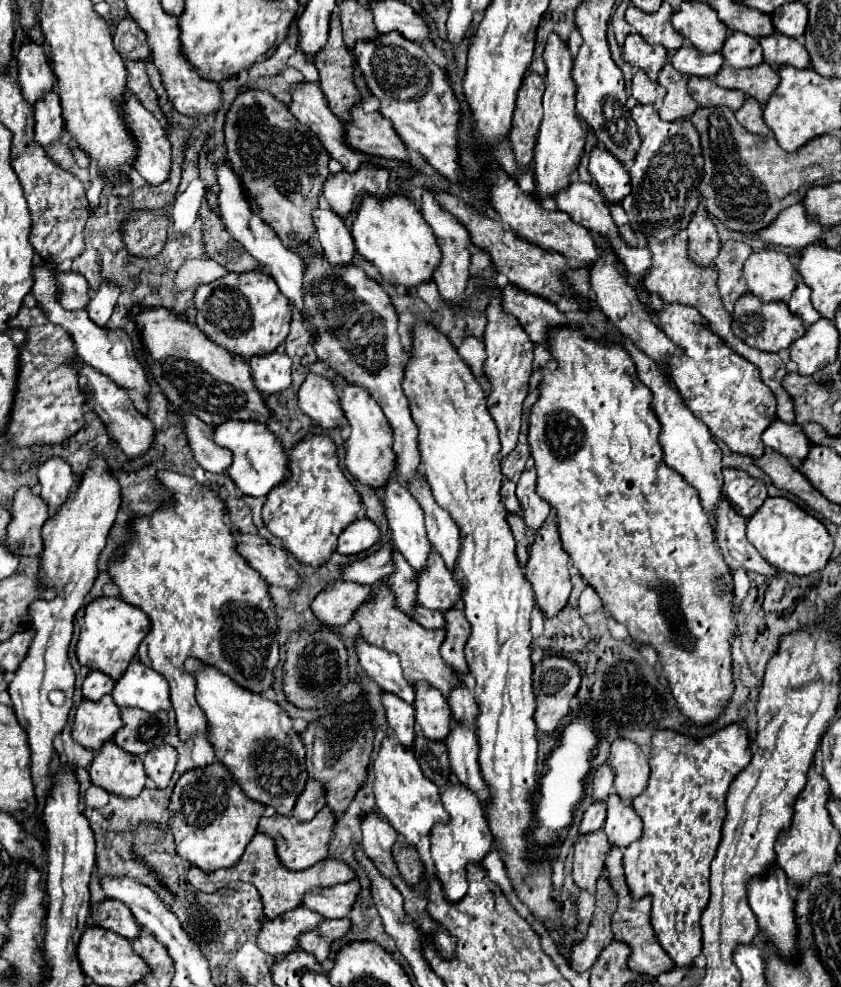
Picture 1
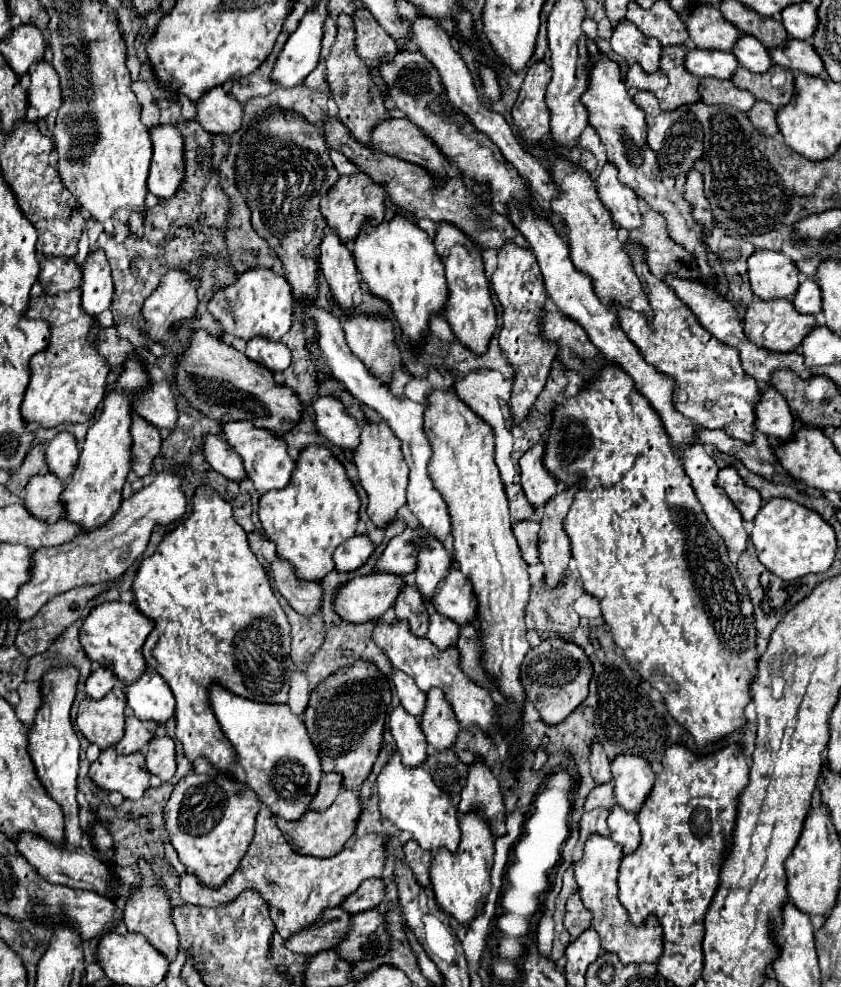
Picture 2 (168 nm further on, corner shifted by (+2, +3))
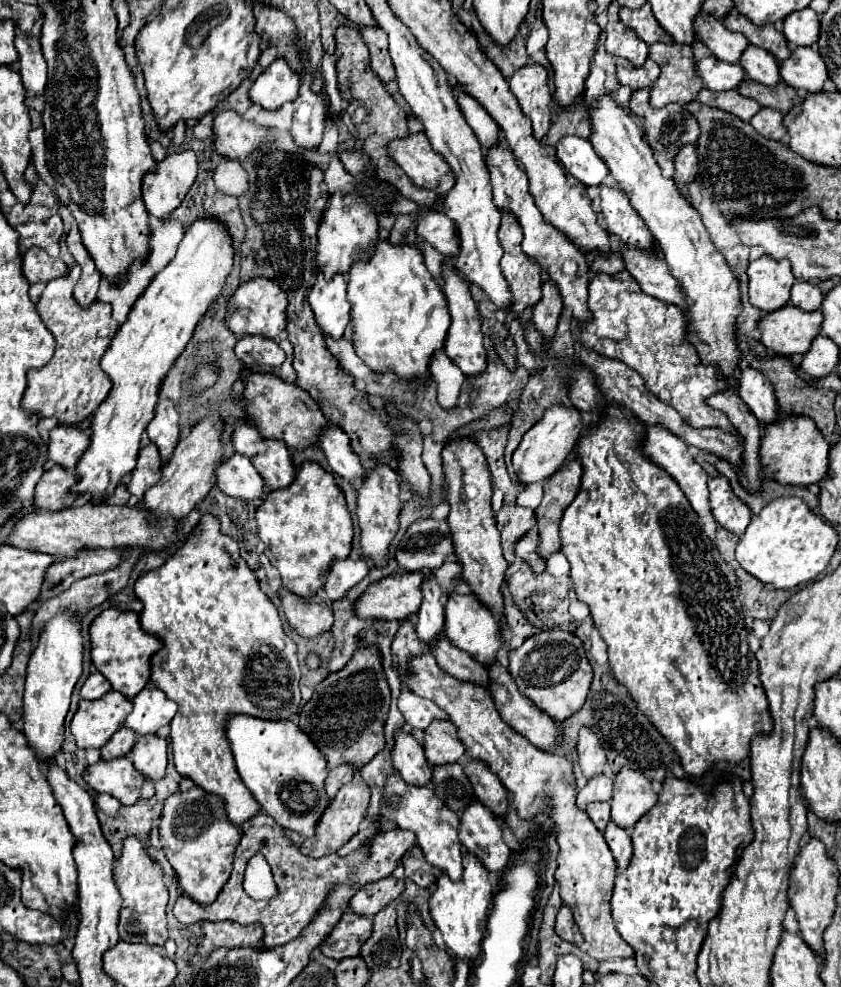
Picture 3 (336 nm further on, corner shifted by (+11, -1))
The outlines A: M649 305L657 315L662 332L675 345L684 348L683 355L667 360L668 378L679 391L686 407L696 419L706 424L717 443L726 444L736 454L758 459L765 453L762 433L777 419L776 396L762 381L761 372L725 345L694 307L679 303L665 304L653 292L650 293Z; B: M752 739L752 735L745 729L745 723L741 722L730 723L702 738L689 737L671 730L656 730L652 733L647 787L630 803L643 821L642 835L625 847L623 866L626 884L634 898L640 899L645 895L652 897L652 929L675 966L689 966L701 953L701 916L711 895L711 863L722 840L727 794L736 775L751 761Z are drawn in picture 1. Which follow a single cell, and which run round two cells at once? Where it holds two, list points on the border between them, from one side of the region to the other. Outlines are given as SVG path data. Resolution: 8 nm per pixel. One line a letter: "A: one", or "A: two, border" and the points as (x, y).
A: one
B: one

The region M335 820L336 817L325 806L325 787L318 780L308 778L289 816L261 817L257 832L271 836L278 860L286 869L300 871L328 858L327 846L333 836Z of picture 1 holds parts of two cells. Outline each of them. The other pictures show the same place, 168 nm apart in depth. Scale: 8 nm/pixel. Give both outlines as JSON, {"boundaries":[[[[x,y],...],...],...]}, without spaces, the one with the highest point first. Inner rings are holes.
{"boundaries":[[[[308,778],[304,790],[296,799],[295,806],[289,816],[300,822],[308,822],[316,813],[325,807],[325,787],[316,779]]],[[[328,807],[320,809],[313,819],[300,822],[295,817],[274,814],[271,817],[261,817],[257,832],[271,836],[274,840],[276,855],[280,863],[290,871],[300,871],[312,867],[324,858],[328,858],[327,846],[333,836],[336,817]]]]}

